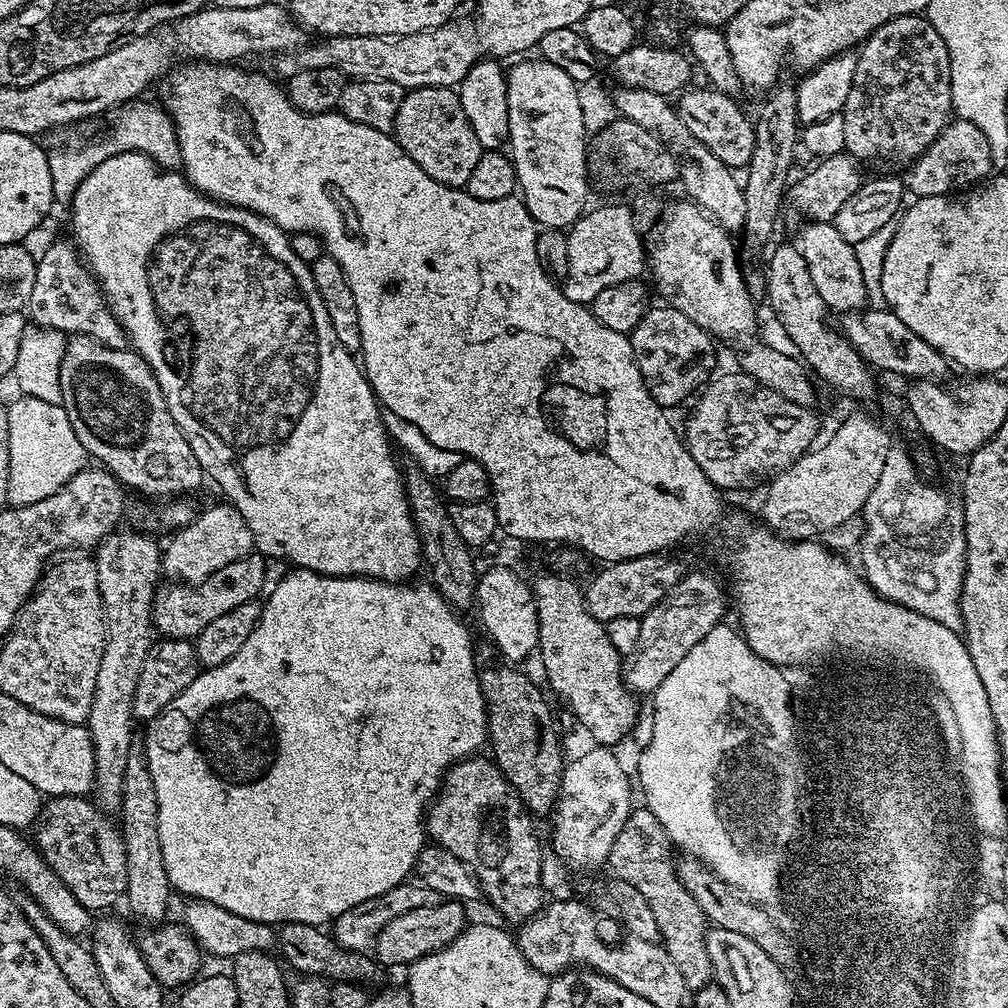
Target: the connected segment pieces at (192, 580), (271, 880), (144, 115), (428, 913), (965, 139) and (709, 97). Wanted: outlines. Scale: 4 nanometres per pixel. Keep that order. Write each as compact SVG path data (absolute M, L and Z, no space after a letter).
M227 502L216 504L204 513L197 515L191 522L175 533L176 537L162 548L162 572L173 581L198 586L210 574L222 570L222 566L230 566L230 562L238 562L238 558L249 555L254 545L250 526L246 526L246 518L238 514L238 510Z
M292 570L288 580L280 580L276 584L276 589L272 593L267 593L268 601L263 601L260 621L258 626L254 626L254 634L242 642L242 650L234 654L222 666L217 668L204 668L199 676L174 698L171 708L160 713L155 720L147 725L148 744L146 743L146 755L148 757L148 769L154 778L154 790L158 790L158 834L166 846L166 874L168 882L177 893L181 892L185 898L192 900L205 900L212 902L215 906L222 907L223 910L230 911L231 914L241 915L242 918L259 920L271 926L281 926L286 923L308 923L317 926L324 926L333 922L340 914L345 914L346 910L351 910L357 904L369 901L386 890L391 890L394 886L405 883L413 875L417 867L417 860L420 852L426 845L426 813L430 805L435 801L436 794L440 790L440 785L444 783L444 778L448 774L449 768L457 761L467 760L481 751L480 747L485 747L488 739L488 706L484 702L484 695L480 689L480 678L478 675L478 663L472 657L472 636L468 633L468 628L459 620L457 613L440 596L440 592L431 583L416 584L417 582L393 582L391 580L371 580L369 576L358 576L347 578L337 576L329 578L321 572L305 572L303 570Z
M129 102L120 105L115 109L112 120L112 140L108 136L101 138L97 144L84 144L81 148L68 148L65 152L52 152L48 158L48 165L50 166L50 182L52 183L52 198L57 205L64 204L64 206L71 205L74 194L78 190L78 186L87 178L92 169L97 164L101 164L106 156L113 155L117 152L141 152L149 156L152 161L159 164L161 168L167 168L169 170L179 169L182 165L182 150L178 146L178 134L176 133L176 127L172 121L172 117L164 111L163 107L150 104L144 106L140 104L142 102Z
M444 898L438 906L423 906L399 915L392 922L387 922L378 934L374 947L375 959L381 965L389 964L390 967L396 968L399 964L410 965L426 954L434 954L450 946L450 942L454 942L454 938L458 938L458 934L462 934L466 927L464 908L465 905L461 901Z
M959 118L944 125L937 138L907 169L906 188L913 197L942 196L953 190L979 185L993 175L990 143L972 122Z
M708 86L683 91L676 100L675 110L690 134L697 138L723 165L742 170L751 160L755 144L755 125L736 104L736 98Z

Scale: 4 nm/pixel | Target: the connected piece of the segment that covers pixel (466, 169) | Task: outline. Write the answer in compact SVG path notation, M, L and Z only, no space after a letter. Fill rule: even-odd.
M413 88L405 91L402 106L398 106L394 135L402 150L406 150L406 154L410 154L410 158L414 158L414 162L418 162L418 166L422 166L426 174L430 174L430 178L451 188L463 189L467 185L482 153L478 137L462 108L460 97L450 88Z

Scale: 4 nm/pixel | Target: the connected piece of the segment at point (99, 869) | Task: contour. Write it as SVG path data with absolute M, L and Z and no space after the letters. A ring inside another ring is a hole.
M53 796L41 807L34 825L35 832L34 844L40 849L40 855L52 867L54 874L58 874L58 878L70 886L74 898L78 898L84 908L97 910L96 908L108 908L119 900L121 903L126 890L126 846L119 823L107 811L101 810L84 796Z

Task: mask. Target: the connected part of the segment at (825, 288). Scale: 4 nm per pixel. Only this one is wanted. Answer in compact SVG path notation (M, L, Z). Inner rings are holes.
M808 222L803 226L805 228L801 230L800 237L795 237L794 243L800 249L802 258L806 258L806 266L810 266L810 278L818 289L818 294L822 294L825 306L836 314L855 312L865 307L866 283L862 278L853 245L842 238L832 222L827 224Z

